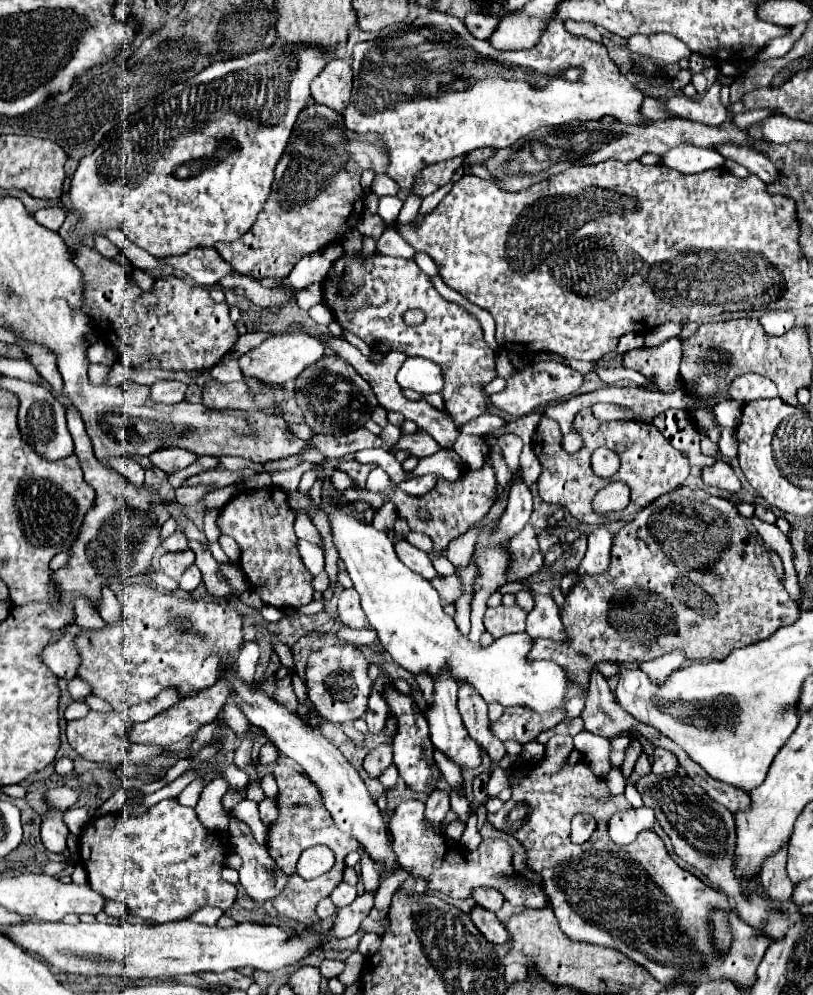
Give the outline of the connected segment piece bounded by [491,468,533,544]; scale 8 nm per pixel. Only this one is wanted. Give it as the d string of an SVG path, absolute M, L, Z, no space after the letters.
M521 468L515 472L515 480L509 490L509 502L507 510L499 520L499 528L493 532L491 540L493 544L501 544L503 540L511 538L513 534L521 532L521 528L529 522L529 516L533 512L533 498L529 486L521 478Z

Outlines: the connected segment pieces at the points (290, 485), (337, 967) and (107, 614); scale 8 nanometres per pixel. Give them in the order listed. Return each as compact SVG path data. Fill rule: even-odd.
M305 461L291 470L277 471L277 476L271 476L273 478L273 484L279 486L281 490L287 490L287 492L296 491L302 475L306 471L311 470L311 468L315 468L315 466L317 464Z
M325 958L323 964L321 964L321 974L327 976L327 978L339 976L343 970L345 970L345 962L343 960L327 960Z
M103 588L103 602L101 602L101 608L99 608L99 614L105 622L117 622L121 618L121 602L119 598L109 590L109 588Z

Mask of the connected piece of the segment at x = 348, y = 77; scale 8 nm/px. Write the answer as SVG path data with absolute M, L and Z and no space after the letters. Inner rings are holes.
M331 60L321 74L311 82L311 94L317 104L325 104L337 112L343 112L349 104L353 88L351 62Z

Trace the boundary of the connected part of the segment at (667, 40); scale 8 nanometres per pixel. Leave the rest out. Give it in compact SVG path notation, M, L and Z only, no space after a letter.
M649 34L649 36L631 36L627 38L627 48L631 52L639 52L649 58L657 58L667 64L675 64L683 58L691 56L691 50L687 44L683 44L673 34Z

